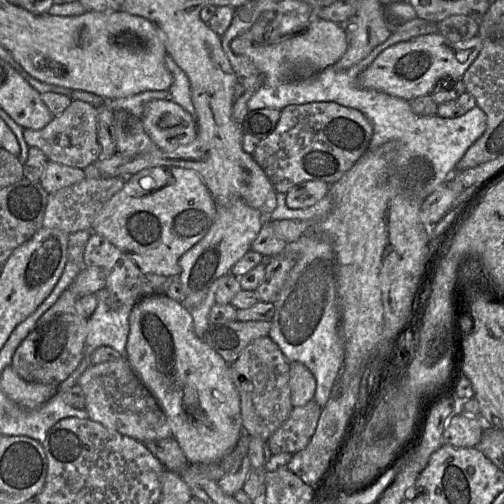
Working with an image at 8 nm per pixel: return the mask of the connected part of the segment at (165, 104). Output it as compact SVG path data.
M173 100L148 102L141 117L147 134L165 151L191 143L198 134L195 118Z

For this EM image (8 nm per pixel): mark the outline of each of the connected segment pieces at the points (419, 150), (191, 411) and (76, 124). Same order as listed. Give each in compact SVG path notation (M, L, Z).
M418 17L410 21L402 22L399 26L395 27L395 30L385 42L376 46L367 57L349 69L339 70L333 65L330 65L315 75L301 77L301 79L293 79L289 82L282 83L277 87L263 84L250 97L247 102L247 107L249 111L261 108L282 110L286 106L294 104L304 104L309 102L336 102L342 106L361 111L373 126L373 136L370 142L370 149L378 148L389 141L398 142L397 168L400 168L400 177L403 189L411 198L423 202L434 190L451 177L457 163L463 157L468 148L482 136L486 129L487 117L485 112L476 105L464 115L456 118L443 118L438 115L420 116L413 112L410 103L406 100L390 96L381 91L359 87L357 84L357 77L383 50L389 46L402 41L411 40L420 35L438 33L438 26L439 22L435 23Z
M164 294L141 299L129 316L125 358L157 400L189 464L214 463L234 450L243 428L229 364L195 334L192 314L181 302Z
M73 100L64 112L54 116L44 128L25 128L23 137L30 147L40 149L49 161L65 166L85 169L102 159L98 142L97 108L80 100Z

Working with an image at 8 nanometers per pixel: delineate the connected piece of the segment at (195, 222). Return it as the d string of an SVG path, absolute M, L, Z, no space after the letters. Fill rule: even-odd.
M158 166L127 177L123 188L112 196L96 216L91 231L108 239L141 271L166 277L179 276L180 257L208 233L216 213L217 205L195 170Z

